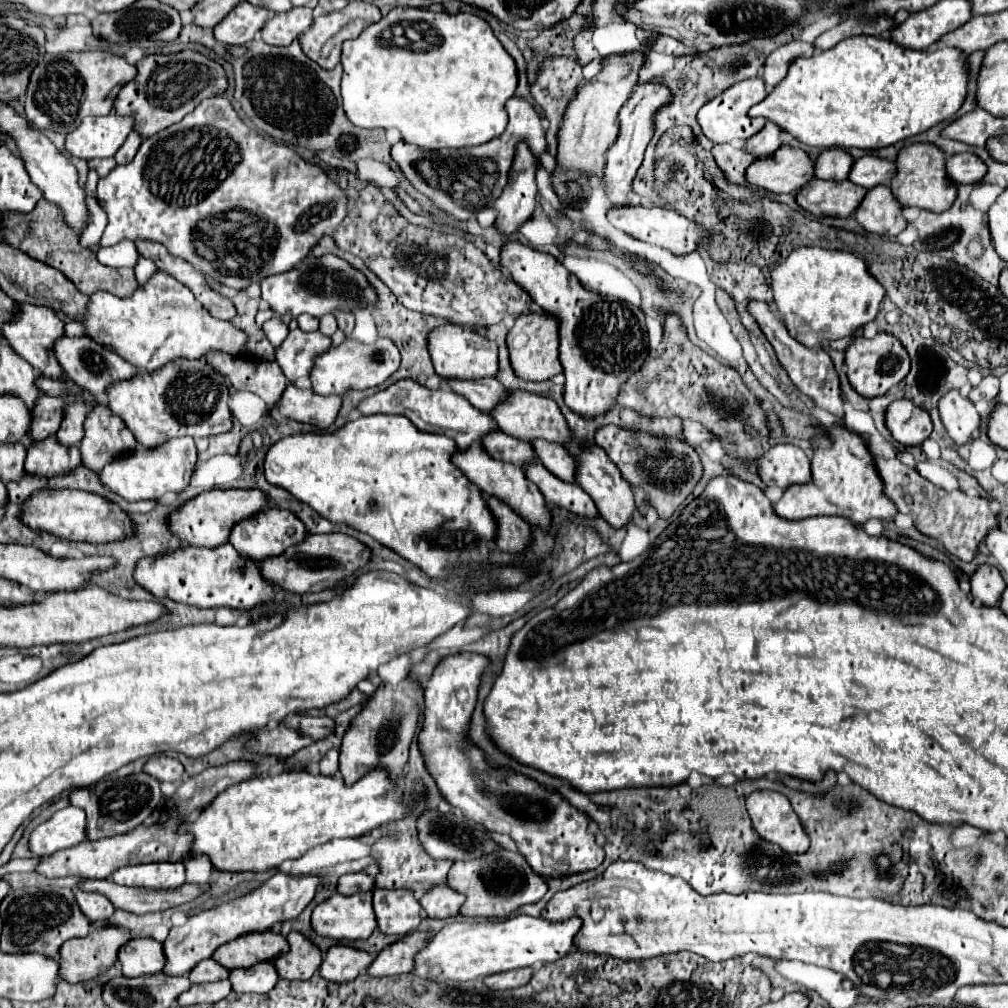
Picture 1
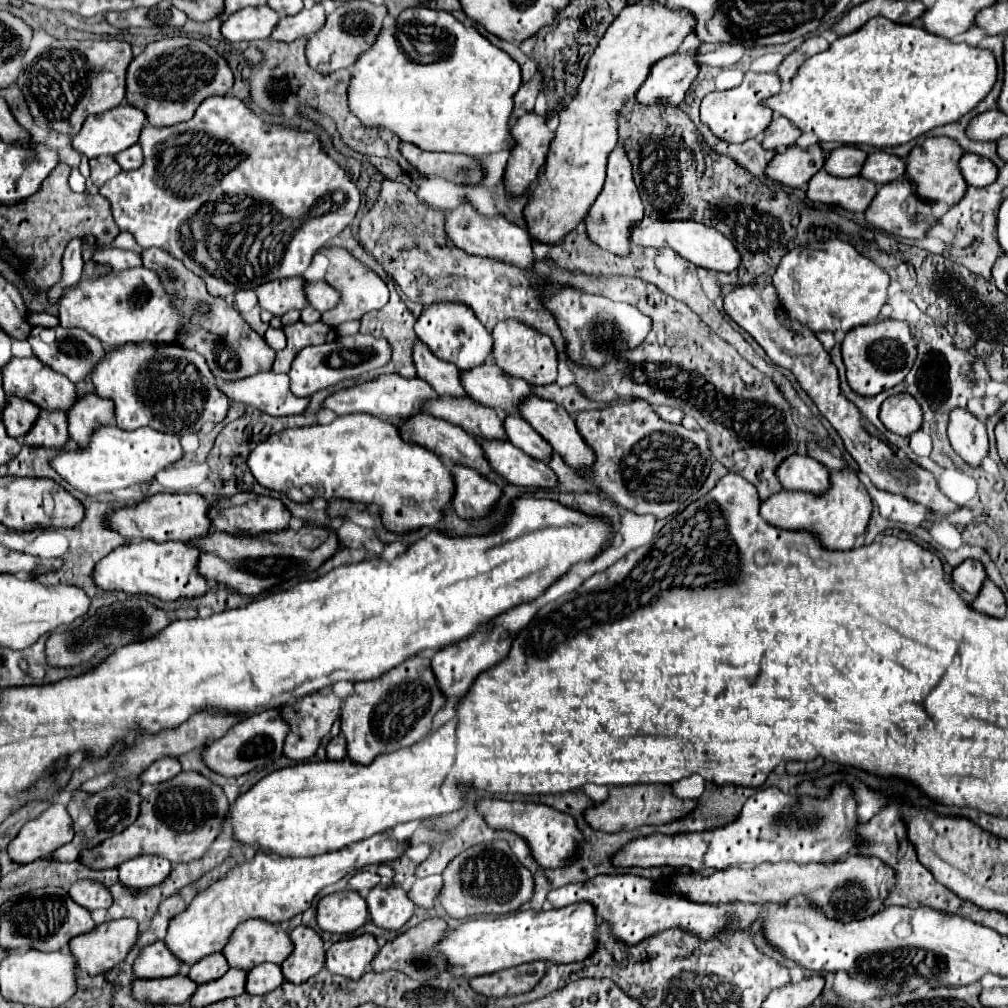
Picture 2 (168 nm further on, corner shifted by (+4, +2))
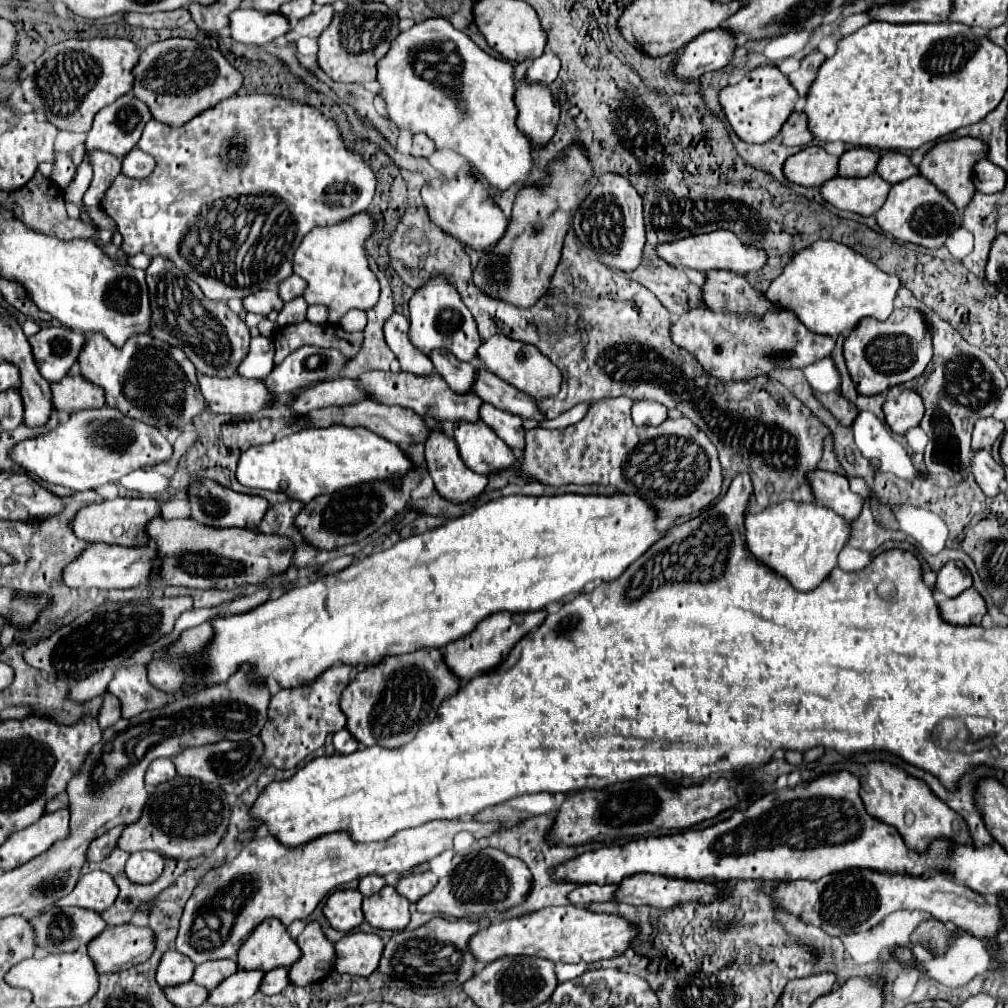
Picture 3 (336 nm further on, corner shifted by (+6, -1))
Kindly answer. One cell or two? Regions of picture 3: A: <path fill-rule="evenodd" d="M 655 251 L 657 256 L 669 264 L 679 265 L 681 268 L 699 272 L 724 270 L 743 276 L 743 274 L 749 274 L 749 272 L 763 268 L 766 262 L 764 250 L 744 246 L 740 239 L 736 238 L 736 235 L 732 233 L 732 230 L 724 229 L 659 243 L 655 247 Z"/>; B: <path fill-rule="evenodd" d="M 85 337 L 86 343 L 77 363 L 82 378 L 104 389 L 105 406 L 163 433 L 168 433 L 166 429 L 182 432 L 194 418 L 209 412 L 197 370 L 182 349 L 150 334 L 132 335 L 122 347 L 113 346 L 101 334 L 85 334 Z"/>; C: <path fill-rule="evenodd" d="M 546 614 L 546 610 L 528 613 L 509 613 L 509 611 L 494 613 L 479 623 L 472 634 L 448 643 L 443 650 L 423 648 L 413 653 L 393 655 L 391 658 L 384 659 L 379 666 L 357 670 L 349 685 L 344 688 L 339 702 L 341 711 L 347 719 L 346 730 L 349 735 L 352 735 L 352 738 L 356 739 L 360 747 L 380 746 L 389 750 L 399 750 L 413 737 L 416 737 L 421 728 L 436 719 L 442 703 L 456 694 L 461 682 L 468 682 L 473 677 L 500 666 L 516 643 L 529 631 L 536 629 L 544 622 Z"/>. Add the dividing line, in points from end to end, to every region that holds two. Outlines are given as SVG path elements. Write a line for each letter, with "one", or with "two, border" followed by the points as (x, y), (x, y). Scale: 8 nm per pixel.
A: one
B: one
C: two, border (443, 650), (443, 660), (447, 668), (461, 681)

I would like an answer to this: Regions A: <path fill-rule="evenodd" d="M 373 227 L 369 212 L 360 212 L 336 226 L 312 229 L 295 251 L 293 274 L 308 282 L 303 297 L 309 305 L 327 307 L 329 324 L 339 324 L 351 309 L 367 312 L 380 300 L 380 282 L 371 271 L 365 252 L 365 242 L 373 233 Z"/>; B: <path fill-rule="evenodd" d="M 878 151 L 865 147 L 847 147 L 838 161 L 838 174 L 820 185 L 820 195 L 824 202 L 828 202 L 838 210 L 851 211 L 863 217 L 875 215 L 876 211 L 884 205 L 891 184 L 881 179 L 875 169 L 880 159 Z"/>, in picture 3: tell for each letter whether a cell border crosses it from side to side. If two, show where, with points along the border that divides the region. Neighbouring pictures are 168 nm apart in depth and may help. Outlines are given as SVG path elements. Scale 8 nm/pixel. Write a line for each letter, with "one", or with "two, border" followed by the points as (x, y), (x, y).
A: one
B: two, border (875, 172), (861, 177), (837, 176)

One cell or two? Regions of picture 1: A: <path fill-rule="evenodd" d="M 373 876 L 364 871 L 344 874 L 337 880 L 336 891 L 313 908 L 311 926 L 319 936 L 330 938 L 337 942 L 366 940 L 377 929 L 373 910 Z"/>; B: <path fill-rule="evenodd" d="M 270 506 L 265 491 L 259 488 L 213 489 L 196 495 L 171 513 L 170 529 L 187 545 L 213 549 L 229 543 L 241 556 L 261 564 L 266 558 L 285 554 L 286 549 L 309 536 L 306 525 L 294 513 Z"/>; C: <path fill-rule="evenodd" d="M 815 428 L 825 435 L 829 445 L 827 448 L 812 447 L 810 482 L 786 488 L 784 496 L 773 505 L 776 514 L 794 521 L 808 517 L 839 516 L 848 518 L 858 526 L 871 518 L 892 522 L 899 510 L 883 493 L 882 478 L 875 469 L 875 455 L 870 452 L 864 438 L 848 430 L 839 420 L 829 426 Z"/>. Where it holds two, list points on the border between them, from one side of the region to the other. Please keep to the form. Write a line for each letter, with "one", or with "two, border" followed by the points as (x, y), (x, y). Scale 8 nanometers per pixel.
A: two, border (372, 891), (361, 891), (350, 895), (337, 893)
B: two, border (270, 508), (239, 521), (229, 533), (229, 542)
C: one

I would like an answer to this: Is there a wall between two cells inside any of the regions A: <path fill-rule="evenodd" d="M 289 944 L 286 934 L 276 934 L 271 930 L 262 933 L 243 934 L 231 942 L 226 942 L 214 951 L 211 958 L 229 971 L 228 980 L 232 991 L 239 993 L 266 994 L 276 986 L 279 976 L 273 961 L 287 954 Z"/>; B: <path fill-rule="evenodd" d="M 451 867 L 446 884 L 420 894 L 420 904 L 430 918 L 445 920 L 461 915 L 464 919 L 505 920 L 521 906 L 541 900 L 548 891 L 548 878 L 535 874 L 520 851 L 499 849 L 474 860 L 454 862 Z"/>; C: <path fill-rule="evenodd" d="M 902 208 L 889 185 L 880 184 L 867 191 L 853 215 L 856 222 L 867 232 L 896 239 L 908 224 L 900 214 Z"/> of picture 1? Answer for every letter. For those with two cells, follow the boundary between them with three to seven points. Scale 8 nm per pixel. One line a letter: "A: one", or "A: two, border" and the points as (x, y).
A: two, border (272, 961), (259, 961), (248, 968), (232, 968), (228, 970)
B: two, border (445, 884), (458, 891), (464, 898), (460, 909), (461, 914)
C: one

